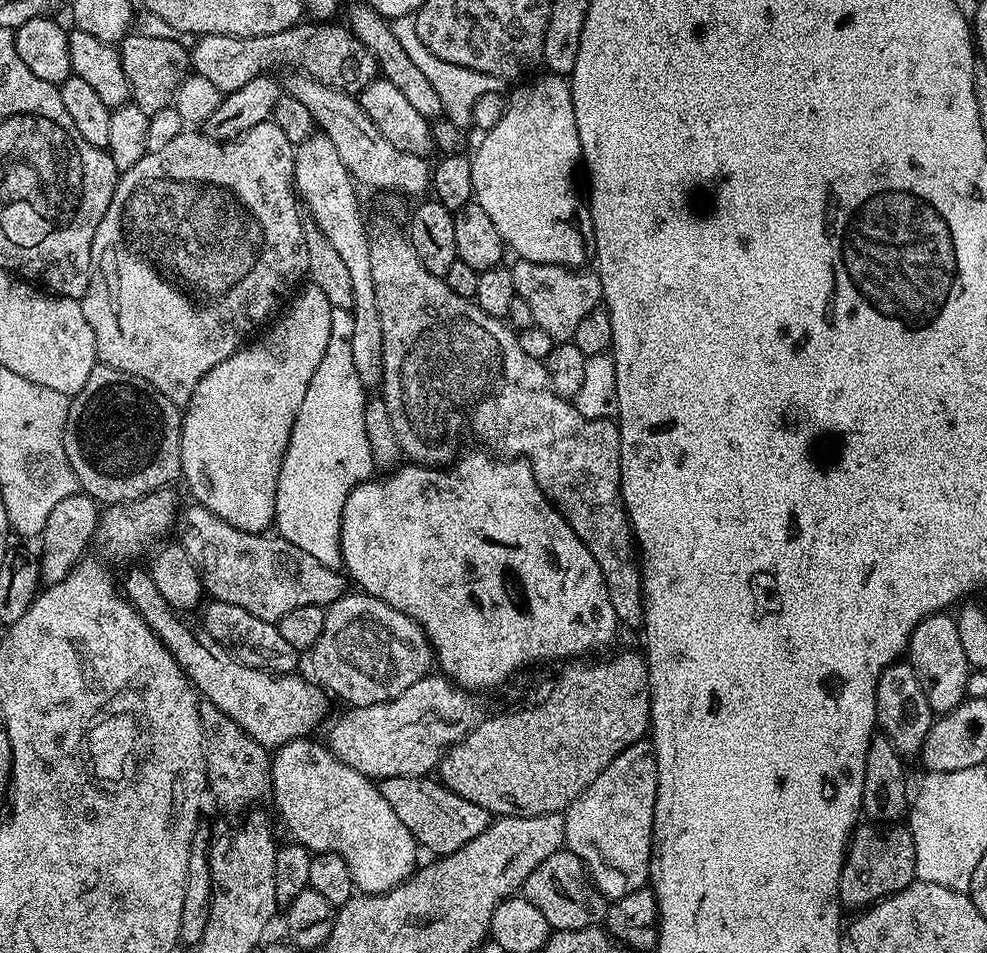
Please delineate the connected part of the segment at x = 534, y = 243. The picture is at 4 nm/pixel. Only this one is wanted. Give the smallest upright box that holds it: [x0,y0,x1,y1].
[471,75,594,269]

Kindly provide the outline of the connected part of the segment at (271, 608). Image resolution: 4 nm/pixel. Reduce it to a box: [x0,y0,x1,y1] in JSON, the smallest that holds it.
[178,503,345,622]

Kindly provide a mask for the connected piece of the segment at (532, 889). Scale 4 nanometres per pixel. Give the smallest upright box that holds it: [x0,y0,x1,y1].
[522,850,609,932]

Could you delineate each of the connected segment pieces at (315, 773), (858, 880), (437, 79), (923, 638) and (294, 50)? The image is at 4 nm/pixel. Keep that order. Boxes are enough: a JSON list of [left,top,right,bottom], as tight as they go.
[[271,738,418,896],[840,822,915,910],[390,15,497,130],[906,614,970,713],[190,22,378,94]]

